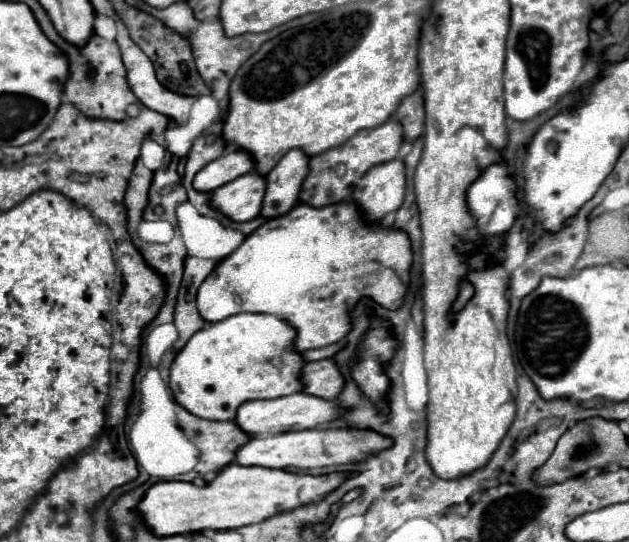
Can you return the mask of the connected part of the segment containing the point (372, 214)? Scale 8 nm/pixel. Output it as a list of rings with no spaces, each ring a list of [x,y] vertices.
[[[393,159],[369,169],[357,181],[353,199],[359,203],[367,221],[381,221],[387,213],[397,211],[405,197],[405,163]]]

